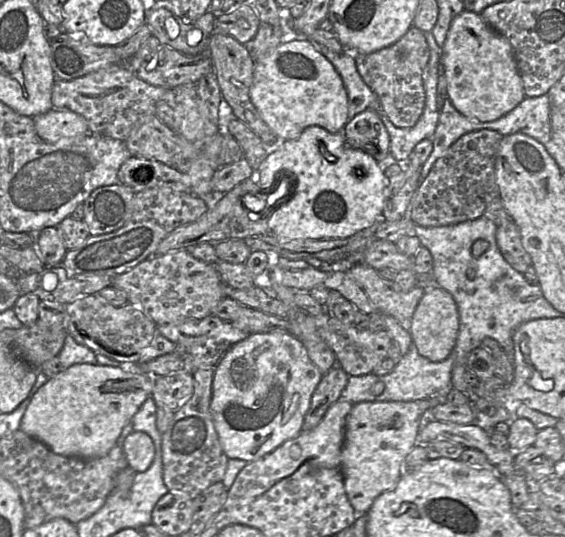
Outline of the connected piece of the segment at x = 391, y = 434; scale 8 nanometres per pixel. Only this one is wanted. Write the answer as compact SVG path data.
M446 392L415 401L360 402L347 416L341 451L345 491L356 514L365 515L375 499L394 489L405 471L405 458L418 443L424 413L446 402Z

